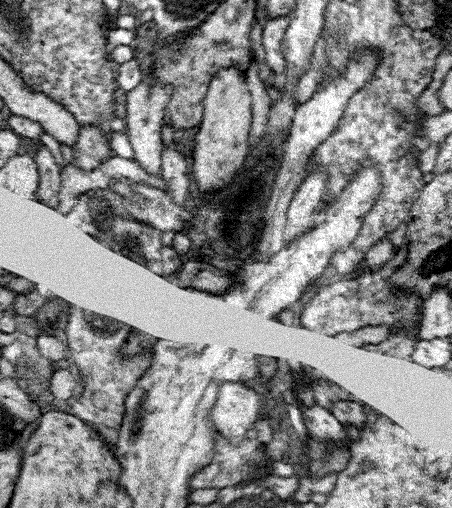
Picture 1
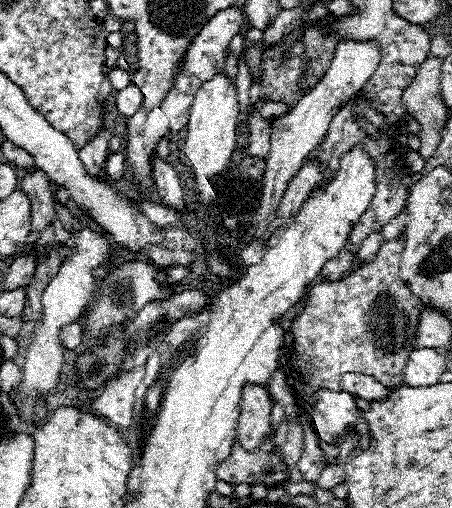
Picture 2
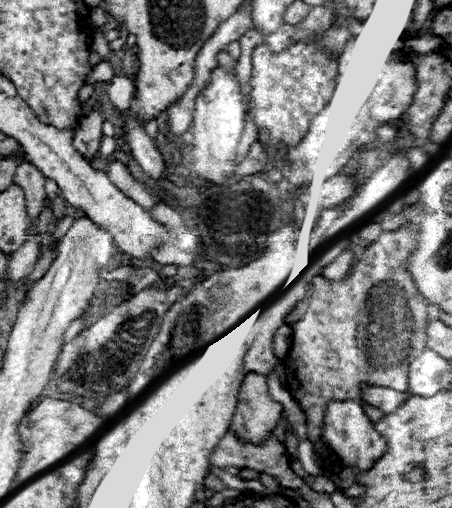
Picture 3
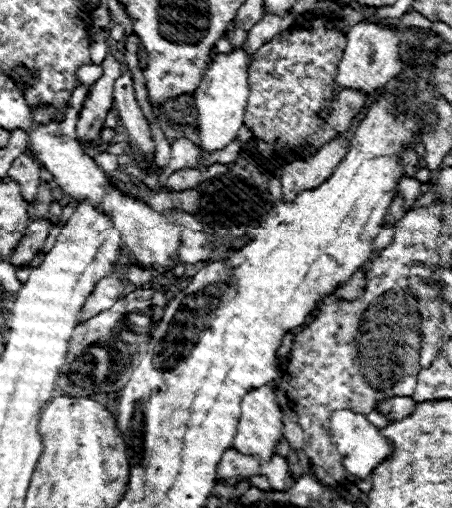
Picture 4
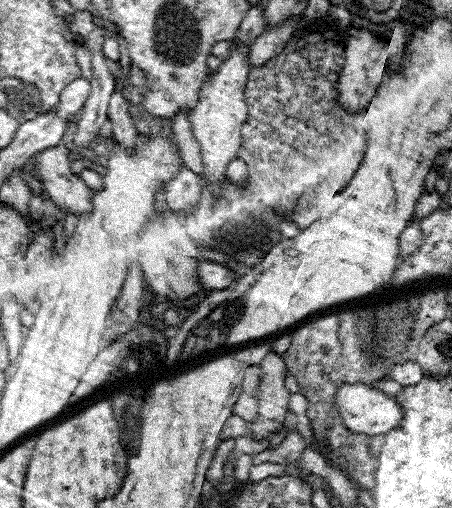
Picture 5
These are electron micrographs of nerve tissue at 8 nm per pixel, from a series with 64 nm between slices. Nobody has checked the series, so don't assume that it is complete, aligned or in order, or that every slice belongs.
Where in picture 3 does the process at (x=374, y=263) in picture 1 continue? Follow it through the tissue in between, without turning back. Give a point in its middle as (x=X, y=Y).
(x=369, y=234)

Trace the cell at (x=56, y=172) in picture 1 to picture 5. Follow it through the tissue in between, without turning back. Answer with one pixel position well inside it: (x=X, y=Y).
(x=16, y=193)

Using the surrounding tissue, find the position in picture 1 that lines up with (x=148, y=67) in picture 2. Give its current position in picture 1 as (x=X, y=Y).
(x=162, y=57)

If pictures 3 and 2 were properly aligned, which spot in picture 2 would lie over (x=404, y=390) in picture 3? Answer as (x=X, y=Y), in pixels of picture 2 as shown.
(x=401, y=386)

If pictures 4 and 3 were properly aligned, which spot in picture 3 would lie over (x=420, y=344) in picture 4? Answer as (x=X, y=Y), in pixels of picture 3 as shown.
(x=414, y=335)

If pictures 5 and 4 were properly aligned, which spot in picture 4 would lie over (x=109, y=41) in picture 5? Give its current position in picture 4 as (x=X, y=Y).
(x=115, y=18)

